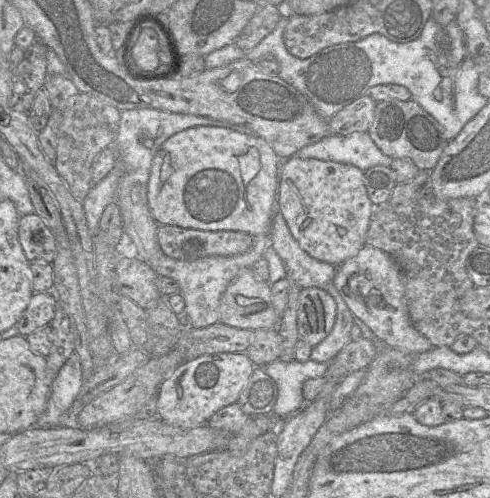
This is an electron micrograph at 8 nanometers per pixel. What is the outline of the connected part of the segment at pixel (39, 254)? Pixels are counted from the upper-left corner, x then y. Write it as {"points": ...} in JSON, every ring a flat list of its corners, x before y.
{"points":[[36,213,20,215,18,240,29,262,52,264,56,254,56,241,52,231]]}

